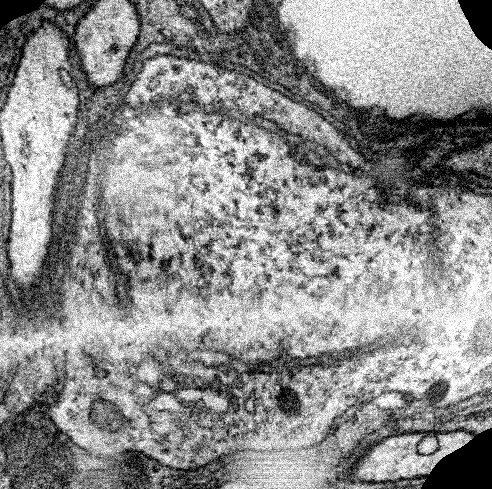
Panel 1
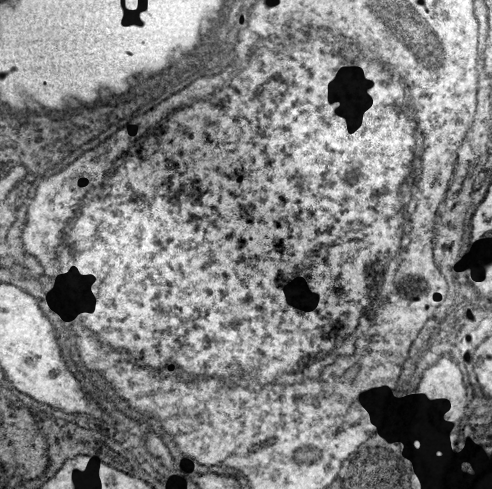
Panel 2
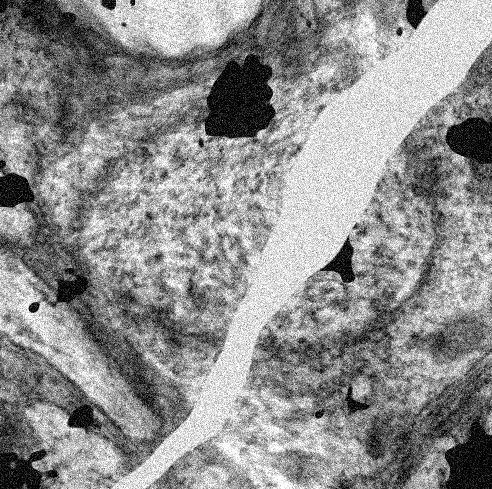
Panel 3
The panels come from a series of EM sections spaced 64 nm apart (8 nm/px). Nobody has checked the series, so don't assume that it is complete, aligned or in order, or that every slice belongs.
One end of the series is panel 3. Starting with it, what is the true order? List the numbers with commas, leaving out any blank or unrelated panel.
3, 1, 2

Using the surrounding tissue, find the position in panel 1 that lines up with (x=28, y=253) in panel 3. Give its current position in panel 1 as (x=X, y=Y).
(x=86, y=105)

